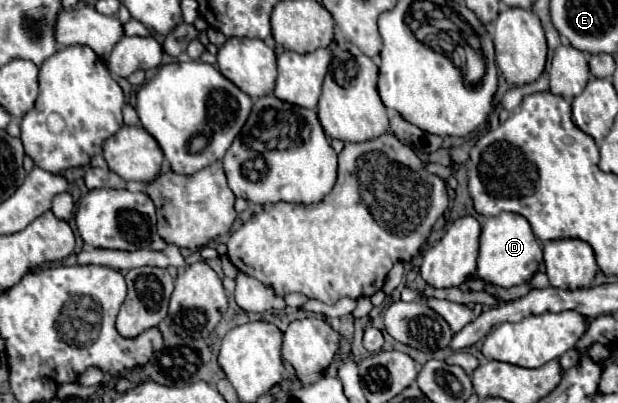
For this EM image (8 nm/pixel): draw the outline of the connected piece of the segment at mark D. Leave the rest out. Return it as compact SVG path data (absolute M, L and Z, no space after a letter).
M501 213L495 217L487 217L487 221L481 225L477 273L483 281L489 281L489 283L495 283L501 287L523 285L525 281L529 281L535 275L541 261L543 261L541 247L531 231L529 221L523 215Z

